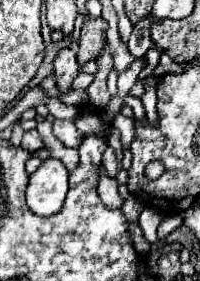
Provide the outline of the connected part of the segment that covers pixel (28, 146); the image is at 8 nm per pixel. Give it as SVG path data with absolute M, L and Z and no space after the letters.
M36 129L24 133L24 137L22 137L22 147L24 147L26 151L30 151L30 153L42 147L42 139L40 139L40 135L38 135Z

